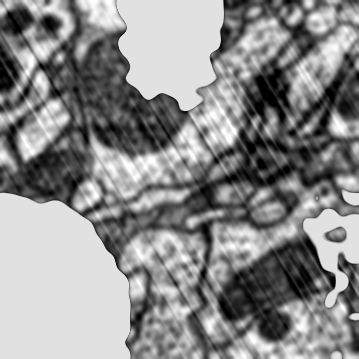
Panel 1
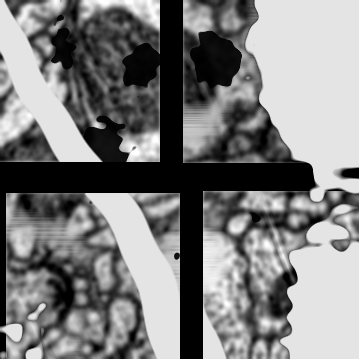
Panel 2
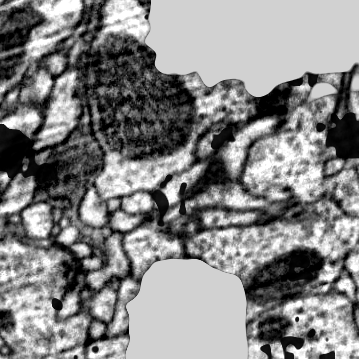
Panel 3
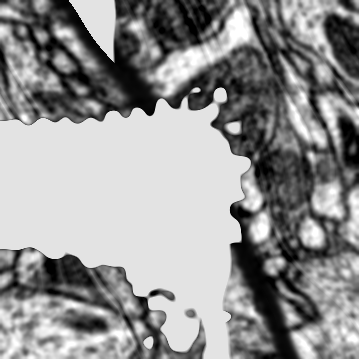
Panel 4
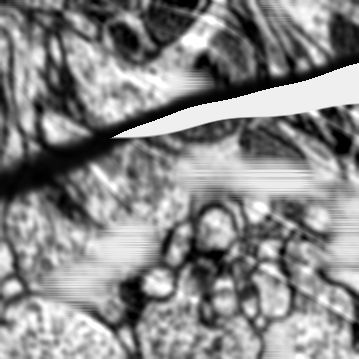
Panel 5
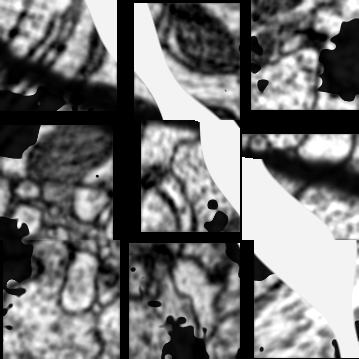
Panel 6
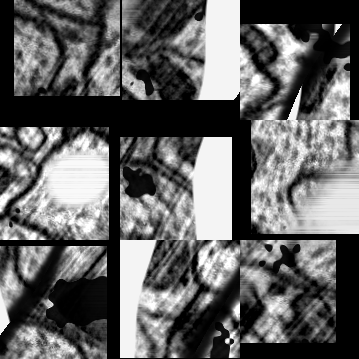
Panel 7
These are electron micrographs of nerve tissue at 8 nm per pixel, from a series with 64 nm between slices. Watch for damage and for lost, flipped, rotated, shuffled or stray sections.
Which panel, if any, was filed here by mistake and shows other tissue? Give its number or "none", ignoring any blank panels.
7

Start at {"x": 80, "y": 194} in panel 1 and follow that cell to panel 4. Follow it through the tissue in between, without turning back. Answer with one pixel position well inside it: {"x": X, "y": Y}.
{"x": 262, "y": 225}

